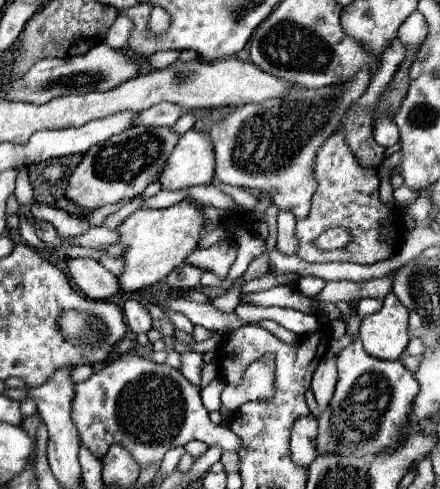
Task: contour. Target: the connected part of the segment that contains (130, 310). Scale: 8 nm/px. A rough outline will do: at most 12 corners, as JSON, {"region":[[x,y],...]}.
{"region":[[134,299],[122,307],[134,333],[148,333],[150,313]]}

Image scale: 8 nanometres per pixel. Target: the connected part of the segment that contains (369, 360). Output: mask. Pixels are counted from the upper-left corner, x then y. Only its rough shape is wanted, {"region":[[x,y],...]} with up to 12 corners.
{"region":[[354,339],[318,423],[318,453],[398,443],[418,381]]}

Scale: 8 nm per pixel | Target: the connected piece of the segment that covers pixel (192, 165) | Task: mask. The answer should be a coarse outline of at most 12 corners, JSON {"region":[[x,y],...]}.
{"region":[[190,129],[164,165],[160,183],[178,191],[214,179],[214,149]]}

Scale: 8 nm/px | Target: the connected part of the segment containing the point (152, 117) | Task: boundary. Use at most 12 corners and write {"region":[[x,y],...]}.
{"region":[[160,103],[142,111],[138,125],[172,127],[184,109]]}

